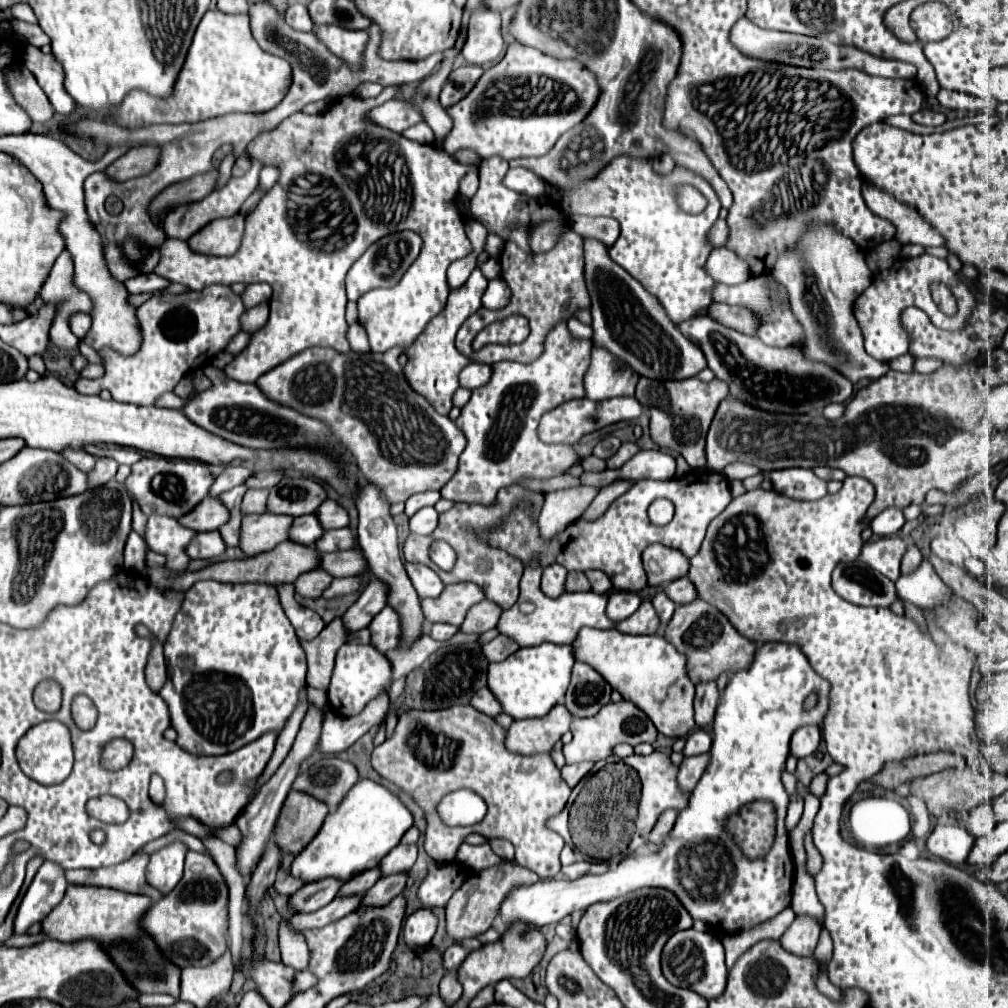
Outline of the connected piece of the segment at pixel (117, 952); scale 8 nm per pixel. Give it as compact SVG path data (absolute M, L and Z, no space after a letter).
M68 886L64 900L42 920L42 934L58 936L62 942L98 938L106 946L114 962L122 966L122 972L128 974L130 984L142 992L164 992L178 1000L180 994L180 970L170 964L154 944L154 940L140 930L140 918L152 906L148 896L122 894L118 890L102 890L98 886Z

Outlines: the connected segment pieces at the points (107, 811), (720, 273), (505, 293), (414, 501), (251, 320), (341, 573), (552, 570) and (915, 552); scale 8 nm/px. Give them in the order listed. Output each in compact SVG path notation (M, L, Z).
M98 796L86 804L86 812L106 824L122 824L130 816L130 808L114 796Z
M714 248L710 252L710 258L706 260L706 270L710 278L722 284L740 284L750 278L746 264L726 248Z
M494 278L488 282L488 288L482 296L482 306L488 310L504 308L510 302L510 288L502 278Z
M422 492L422 494L416 494L412 496L408 502L406 502L406 508L404 508L404 514L408 518L412 518L412 514L416 514L420 508L424 506L434 506L436 502L440 500L440 492Z
M258 304L254 308L248 308L242 316L242 330L244 332L256 332L260 330L268 320L268 304Z
M356 550L346 552L332 552L332 554L320 554L322 556L322 570L330 572L334 578L348 578L358 576L364 572L366 560Z
M550 564L544 568L542 572L542 584L540 590L550 596L550 598L558 598L564 592L564 582L566 582L566 568L560 564Z
M910 544L908 552L904 554L901 561L901 575L910 574L910 570L916 570L920 566L920 560L922 560L920 550L914 544Z

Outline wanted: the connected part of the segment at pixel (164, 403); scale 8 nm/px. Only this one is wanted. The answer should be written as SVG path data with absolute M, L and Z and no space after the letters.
M166 394L166 396L158 398L156 406L160 406L160 408L182 408L184 400L178 398L178 396L174 396L174 394Z

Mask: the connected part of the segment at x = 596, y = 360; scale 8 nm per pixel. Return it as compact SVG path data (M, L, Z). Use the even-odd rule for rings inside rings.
M602 346L592 348L592 362L584 376L586 398L608 400L616 396L634 396L636 380L640 378L628 364L624 370L614 370L614 362L620 358L602 350Z

